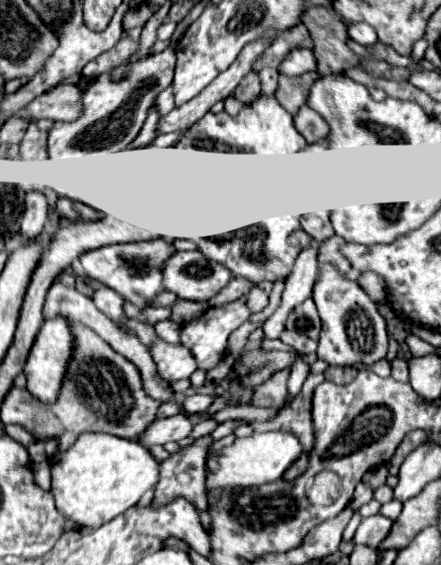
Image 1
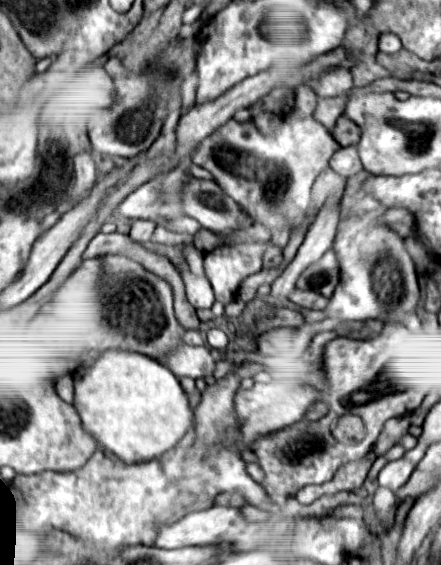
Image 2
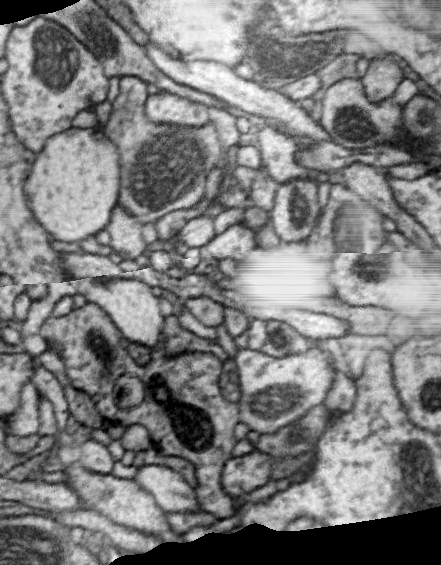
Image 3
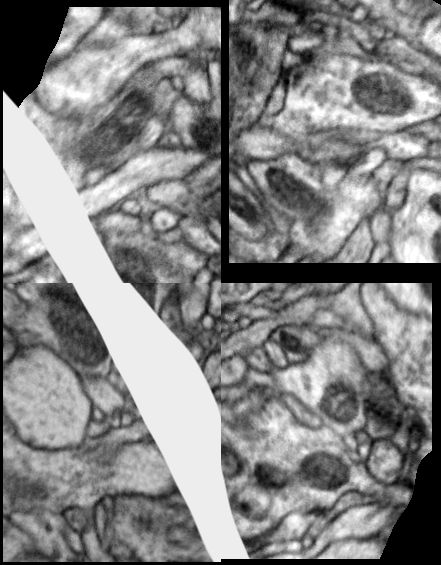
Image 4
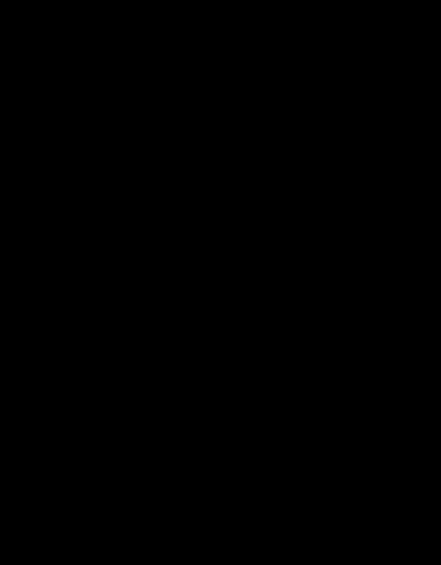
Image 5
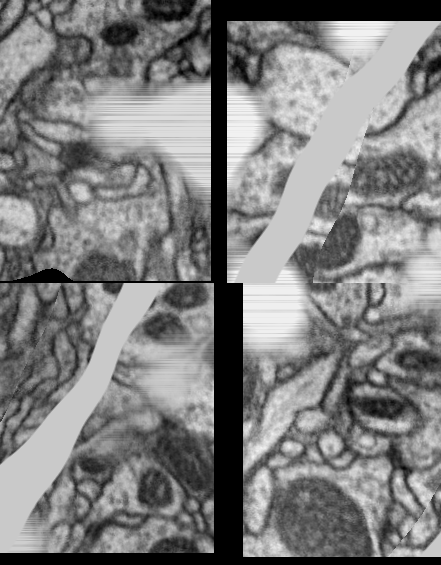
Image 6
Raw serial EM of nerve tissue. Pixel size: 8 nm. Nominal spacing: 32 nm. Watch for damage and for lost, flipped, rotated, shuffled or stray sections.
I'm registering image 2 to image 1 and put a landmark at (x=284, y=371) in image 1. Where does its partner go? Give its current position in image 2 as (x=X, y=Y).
(x=289, y=327)

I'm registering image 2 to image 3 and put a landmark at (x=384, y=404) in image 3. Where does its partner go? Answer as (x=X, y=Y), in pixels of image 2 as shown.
(x=416, y=187)

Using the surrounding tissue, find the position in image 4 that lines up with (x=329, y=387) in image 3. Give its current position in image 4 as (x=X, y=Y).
(x=360, y=356)

